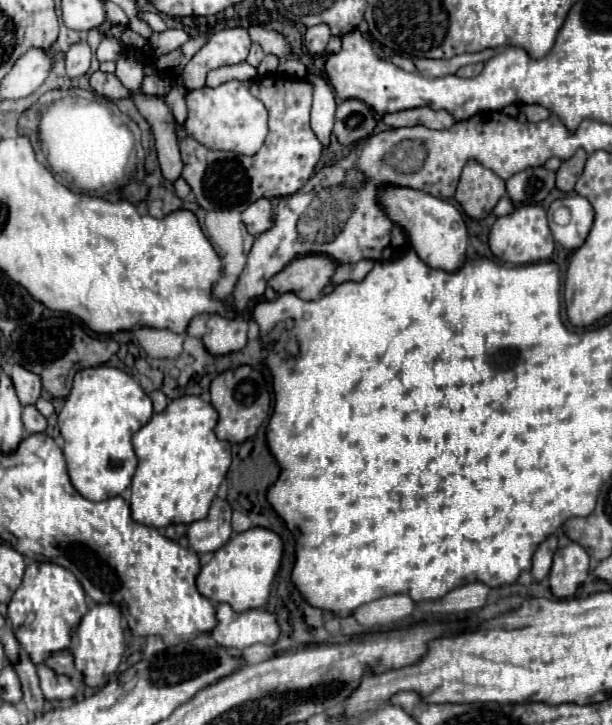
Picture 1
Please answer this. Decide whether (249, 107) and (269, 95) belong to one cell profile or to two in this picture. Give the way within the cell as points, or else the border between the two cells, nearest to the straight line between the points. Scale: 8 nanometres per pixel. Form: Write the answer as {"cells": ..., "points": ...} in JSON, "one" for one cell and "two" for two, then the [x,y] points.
{"cells":"two","points":[[210,147],[216,151],[237,153],[238,155],[245,156],[255,155],[262,148],[269,131],[267,109],[264,103],[250,91],[249,84]]}

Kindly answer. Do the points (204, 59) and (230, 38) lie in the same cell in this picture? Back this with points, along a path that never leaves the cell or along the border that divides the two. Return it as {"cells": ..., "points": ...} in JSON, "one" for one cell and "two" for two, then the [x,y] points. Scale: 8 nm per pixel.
{"cells":"one","points":[[214,54]]}

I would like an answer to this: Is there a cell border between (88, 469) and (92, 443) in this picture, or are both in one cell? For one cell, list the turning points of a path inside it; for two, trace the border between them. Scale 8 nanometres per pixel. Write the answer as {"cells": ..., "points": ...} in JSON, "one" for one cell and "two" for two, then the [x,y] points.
{"cells":"one","points":[[92,456]]}

